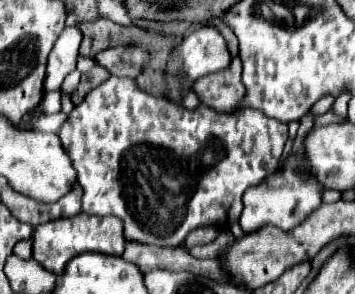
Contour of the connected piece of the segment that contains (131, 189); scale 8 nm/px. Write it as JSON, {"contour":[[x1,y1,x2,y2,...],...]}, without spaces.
{"contour":[[110,76,68,114,68,122,58,136,84,188,84,212,120,218,130,240,172,248,182,246,184,238,196,228,228,228,238,222,244,190,266,178,262,176,264,168,276,170,274,166,278,166,288,140,288,128,254,108,222,114,200,104,196,110,188,110,168,98,140,90,134,78]]}

